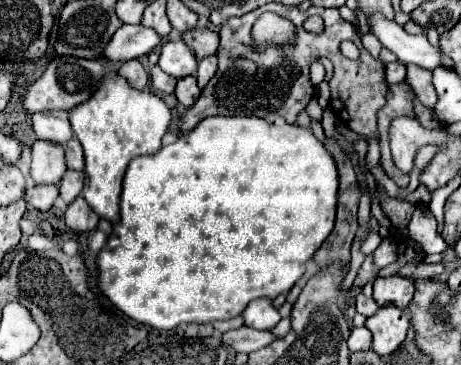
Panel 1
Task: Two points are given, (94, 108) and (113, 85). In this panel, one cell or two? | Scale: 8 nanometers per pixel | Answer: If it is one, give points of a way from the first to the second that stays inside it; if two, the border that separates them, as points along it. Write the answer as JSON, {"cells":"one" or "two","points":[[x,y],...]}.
{"cells":"one","points":[[105,107]]}

